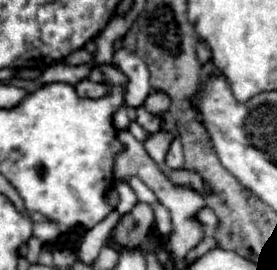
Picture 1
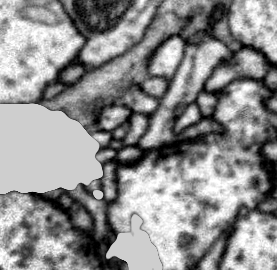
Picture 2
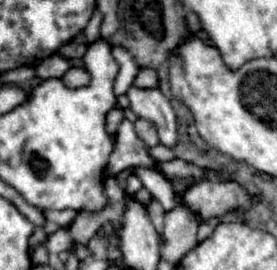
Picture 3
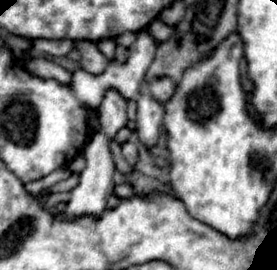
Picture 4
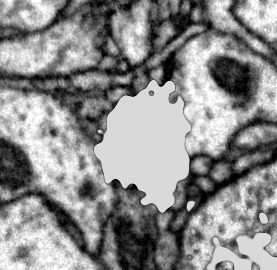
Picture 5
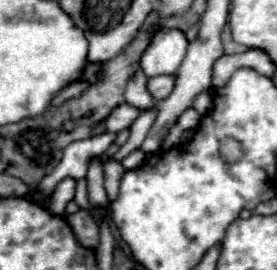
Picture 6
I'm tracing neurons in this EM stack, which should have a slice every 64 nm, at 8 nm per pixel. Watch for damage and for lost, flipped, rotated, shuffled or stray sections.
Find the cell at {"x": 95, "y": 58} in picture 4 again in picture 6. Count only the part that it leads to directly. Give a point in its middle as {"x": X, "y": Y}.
{"x": 115, "y": 172}

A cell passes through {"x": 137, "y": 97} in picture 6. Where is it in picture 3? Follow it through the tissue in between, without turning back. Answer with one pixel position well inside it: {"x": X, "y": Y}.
{"x": 147, "y": 133}

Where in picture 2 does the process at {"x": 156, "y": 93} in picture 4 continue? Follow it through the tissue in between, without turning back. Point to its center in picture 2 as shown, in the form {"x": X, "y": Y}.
{"x": 112, "y": 118}

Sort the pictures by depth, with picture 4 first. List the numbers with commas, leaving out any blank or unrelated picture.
4, 5, 3, 1, 2, 6

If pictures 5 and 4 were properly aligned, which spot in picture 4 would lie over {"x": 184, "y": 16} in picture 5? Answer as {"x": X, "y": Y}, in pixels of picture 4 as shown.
{"x": 32, "y": 202}

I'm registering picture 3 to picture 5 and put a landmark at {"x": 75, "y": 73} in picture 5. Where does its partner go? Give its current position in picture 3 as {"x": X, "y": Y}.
{"x": 189, "y": 178}

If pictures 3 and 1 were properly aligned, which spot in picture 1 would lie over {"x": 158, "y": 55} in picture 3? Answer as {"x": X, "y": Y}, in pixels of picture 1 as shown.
{"x": 170, "y": 73}

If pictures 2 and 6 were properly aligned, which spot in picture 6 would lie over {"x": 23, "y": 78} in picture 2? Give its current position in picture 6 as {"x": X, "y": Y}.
{"x": 23, "y": 84}

